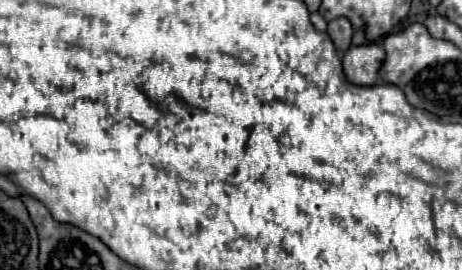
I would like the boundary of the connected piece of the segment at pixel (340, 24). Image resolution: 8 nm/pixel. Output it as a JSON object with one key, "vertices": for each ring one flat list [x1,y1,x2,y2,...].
{"vertices":[[335,18,335,20,331,20,329,28,327,28,327,34,331,36,331,40,333,40,337,50,345,52,351,46,353,28,351,28,351,22,347,18]]}

